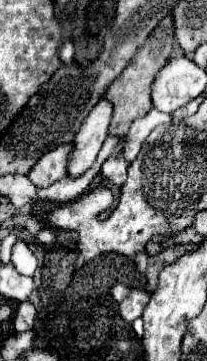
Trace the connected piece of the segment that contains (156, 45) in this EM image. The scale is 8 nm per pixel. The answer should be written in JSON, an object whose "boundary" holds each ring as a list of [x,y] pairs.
{"boundary":[[[163,18],[159,22],[159,26],[155,28],[155,32],[147,38],[147,42],[139,48],[139,52],[135,52],[133,60],[127,64],[127,68],[119,74],[119,78],[115,78],[111,82],[111,86],[105,92],[105,98],[113,104],[113,118],[111,118],[111,126],[109,126],[109,134],[123,138],[129,132],[129,126],[133,120],[143,118],[149,110],[151,110],[151,82],[157,74],[159,68],[163,68],[165,60],[169,60],[171,56],[171,48],[173,48],[173,18]]]}

